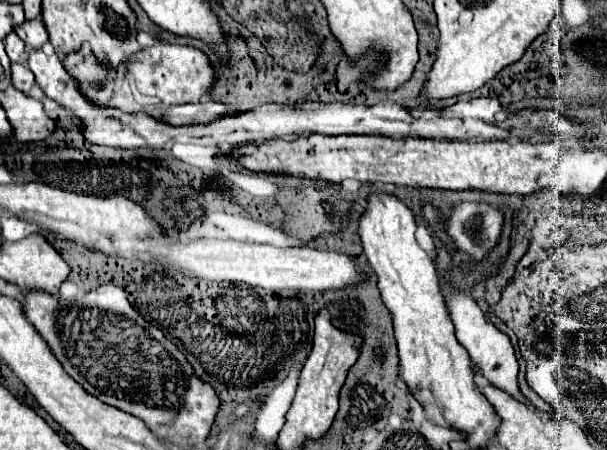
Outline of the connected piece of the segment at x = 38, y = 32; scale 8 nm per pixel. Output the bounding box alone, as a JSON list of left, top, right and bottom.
[16,18,48,52]

